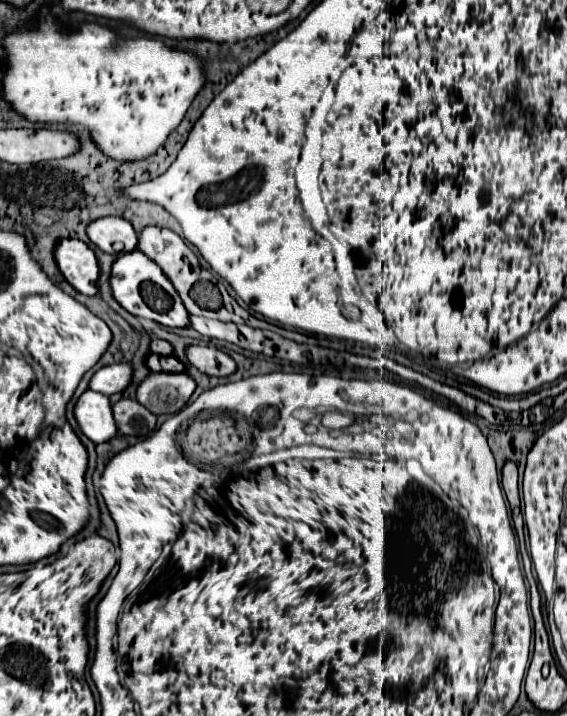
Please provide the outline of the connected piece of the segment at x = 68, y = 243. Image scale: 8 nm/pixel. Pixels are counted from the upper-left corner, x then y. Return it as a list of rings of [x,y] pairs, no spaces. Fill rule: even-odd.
[[[59,239],[55,243],[55,261],[63,277],[83,295],[97,295],[99,265],[95,253],[79,239]]]

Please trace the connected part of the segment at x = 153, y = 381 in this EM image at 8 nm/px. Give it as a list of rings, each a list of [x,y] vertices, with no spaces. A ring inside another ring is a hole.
[[[149,373],[139,383],[135,399],[153,415],[173,415],[187,405],[193,391],[195,381],[187,373]]]

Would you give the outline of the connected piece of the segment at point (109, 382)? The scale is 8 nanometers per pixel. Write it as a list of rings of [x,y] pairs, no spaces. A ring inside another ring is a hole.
[[[127,363],[105,365],[93,373],[89,381],[91,391],[99,391],[103,395],[113,395],[123,391],[131,381],[131,367]]]

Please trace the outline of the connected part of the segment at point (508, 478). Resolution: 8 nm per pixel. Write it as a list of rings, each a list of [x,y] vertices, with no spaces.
[[[505,461],[501,471],[501,483],[507,495],[511,509],[519,509],[519,489],[517,489],[517,465],[513,461]]]

